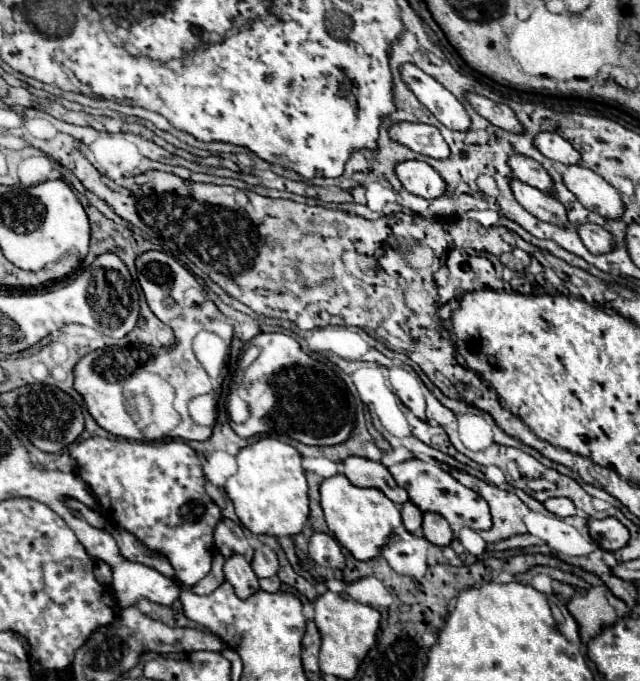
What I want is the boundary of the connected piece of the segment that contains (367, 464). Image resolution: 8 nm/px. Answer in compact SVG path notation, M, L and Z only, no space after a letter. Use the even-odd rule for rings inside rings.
M348 457L344 461L344 475L354 483L356 487L376 487L380 489L388 499L392 499L396 505L402 505L408 501L408 491L396 485L390 471L372 459L360 459L360 457Z

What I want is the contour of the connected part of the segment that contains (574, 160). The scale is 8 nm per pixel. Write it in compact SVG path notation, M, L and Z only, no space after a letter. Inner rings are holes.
M540 133L536 137L536 147L552 161L560 161L564 165L578 165L580 163L580 151L576 151L558 133Z

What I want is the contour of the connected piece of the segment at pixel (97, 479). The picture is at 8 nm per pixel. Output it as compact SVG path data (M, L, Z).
M90 437L70 445L70 457L78 463L78 475L88 483L102 515L136 535L150 551L168 557L176 571L176 581L184 587L196 585L210 573L214 555L214 527L222 519L218 505L204 491L204 471L192 447L184 441L126 441Z

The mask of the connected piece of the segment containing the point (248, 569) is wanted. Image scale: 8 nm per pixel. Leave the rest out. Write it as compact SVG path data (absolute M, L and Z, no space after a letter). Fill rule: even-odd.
M232 555L230 559L226 559L224 575L240 599L248 599L260 589L258 577L254 575L252 565L242 555Z

